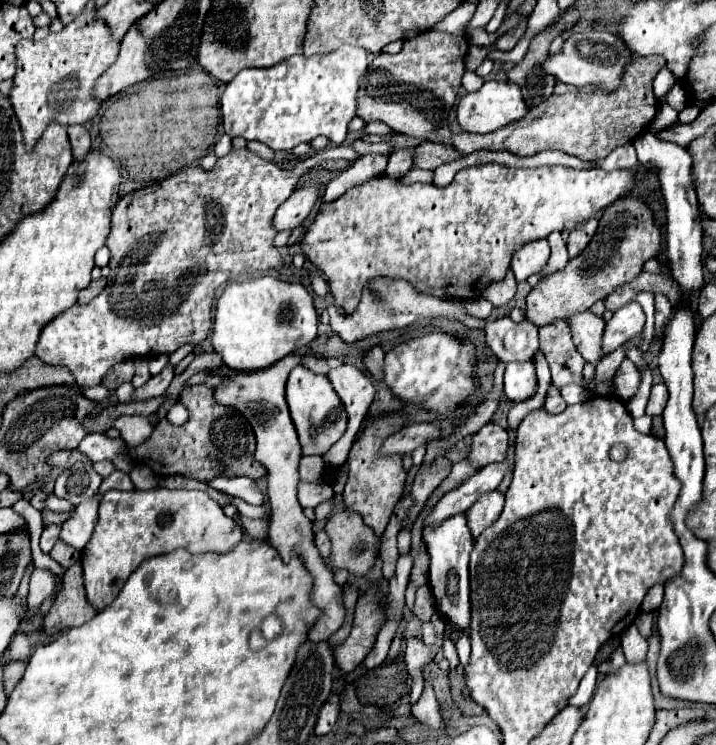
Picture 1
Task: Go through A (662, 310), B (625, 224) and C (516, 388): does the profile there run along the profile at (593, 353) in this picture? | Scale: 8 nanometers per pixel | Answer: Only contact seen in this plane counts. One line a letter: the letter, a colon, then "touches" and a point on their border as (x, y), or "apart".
A: apart
B: touches (577, 313)
C: apart

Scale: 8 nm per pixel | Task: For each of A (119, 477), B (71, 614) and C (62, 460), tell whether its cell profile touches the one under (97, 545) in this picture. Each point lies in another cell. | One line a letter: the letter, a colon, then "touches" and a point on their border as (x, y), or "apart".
A: touches (118, 490)
B: touches (85, 589)
C: apart

